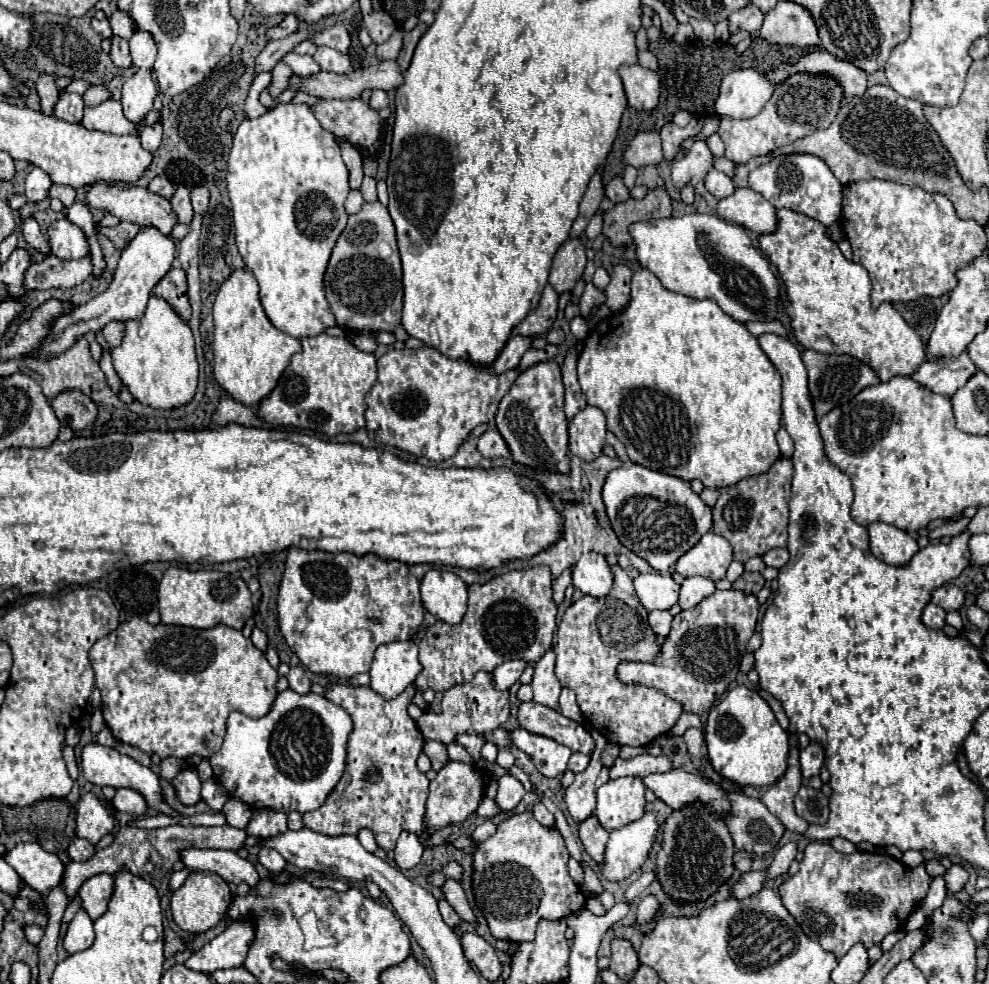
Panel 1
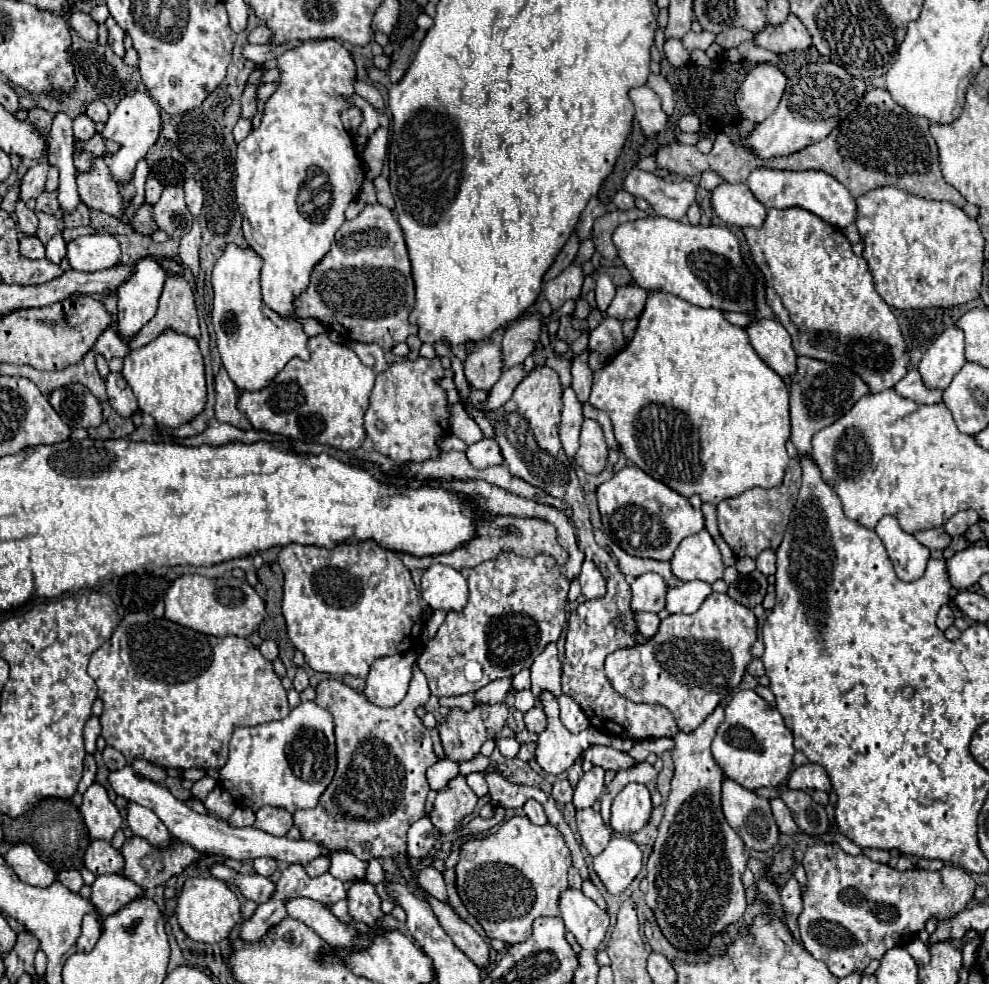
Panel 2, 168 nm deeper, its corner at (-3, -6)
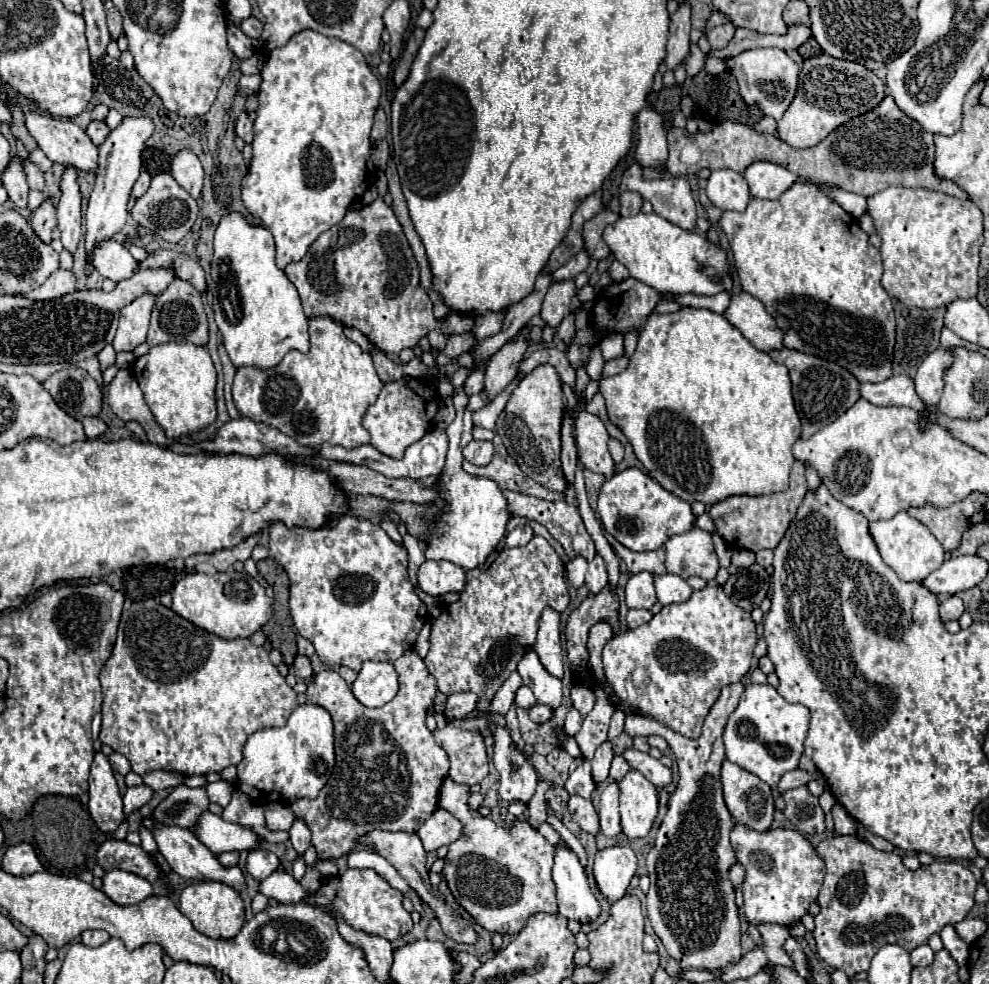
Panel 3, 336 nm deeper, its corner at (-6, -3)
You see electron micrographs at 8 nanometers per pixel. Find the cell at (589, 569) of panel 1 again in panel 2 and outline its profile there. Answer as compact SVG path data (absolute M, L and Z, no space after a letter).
M585 559L581 575L579 575L579 581L581 581L583 595L587 599L599 599L599 597L605 595L605 579L603 579L601 571L595 567L593 561Z

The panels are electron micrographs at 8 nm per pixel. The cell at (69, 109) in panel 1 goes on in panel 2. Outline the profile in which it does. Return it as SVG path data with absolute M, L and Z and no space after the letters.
M79 115L75 117L73 121L73 131L75 131L75 137L81 139L81 141L89 141L97 131L95 131L95 123L87 117L87 115Z

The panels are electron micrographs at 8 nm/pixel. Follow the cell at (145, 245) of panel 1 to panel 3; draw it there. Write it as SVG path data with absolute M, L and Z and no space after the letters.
M142 294L134 302L130 302L128 306L122 308L114 342L112 342L116 352L134 350L138 344L142 344L146 340L154 304L156 304L154 294Z

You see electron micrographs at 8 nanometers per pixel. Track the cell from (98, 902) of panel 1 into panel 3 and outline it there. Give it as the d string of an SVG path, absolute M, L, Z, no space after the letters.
M110 870L102 878L102 892L120 906L138 904L152 894L152 884L124 870Z

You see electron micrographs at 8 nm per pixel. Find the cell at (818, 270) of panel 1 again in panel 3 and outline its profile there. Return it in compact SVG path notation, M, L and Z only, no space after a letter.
M796 182L778 200L758 200L758 198L752 198L748 208L746 208L746 212L724 212L722 218L720 218L720 226L726 232L730 248L734 252L734 260L736 260L736 266L738 266L738 274L740 274L740 282L742 282L744 292L748 292L754 298L758 298L764 304L764 308L774 316L778 328L784 332L784 346L786 348L792 348L792 350L798 350L798 352L804 352L804 354L812 354L812 356L818 356L818 358L834 360L842 368L850 370L860 382L882 382L882 380L888 380L892 376L894 338L896 338L894 308L892 308L890 296L880 286L880 278L882 278L880 252L878 252L878 248L868 244L868 234L864 234L860 230L856 218L846 214L838 204L830 202L828 196L824 192L820 192L814 184Z

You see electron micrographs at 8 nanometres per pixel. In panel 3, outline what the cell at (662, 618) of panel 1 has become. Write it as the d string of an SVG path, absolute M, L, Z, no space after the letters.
M628 610L628 616L626 616L628 628L638 628L638 626L650 622L650 620L652 620L650 610Z

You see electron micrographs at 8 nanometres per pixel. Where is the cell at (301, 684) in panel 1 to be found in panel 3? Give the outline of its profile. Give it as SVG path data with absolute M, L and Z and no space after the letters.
M296 656L296 660L294 660L292 668L294 668L294 674L296 674L298 678L302 678L302 680L308 680L308 678L312 676L310 660L308 660L306 656Z

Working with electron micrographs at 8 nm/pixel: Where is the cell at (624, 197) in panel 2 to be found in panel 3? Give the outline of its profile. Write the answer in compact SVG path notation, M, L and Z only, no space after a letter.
M624 192L620 196L620 216L638 214L642 208L642 196L638 192Z

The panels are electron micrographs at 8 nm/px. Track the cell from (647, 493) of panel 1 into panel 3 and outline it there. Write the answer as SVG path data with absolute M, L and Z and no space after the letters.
M638 468L616 472L604 482L598 494L598 512L604 530L608 530L608 534L612 534L620 544L634 552L650 552L662 548L670 536L692 530L696 520L692 506L686 500L666 492L656 480L648 478L648 474Z

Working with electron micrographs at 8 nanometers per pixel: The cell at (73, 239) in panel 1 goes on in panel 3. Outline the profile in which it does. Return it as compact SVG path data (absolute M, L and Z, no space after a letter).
M110 238L110 240L102 240L102 244L96 244L92 248L90 264L94 266L94 270L100 272L100 276L120 282L134 274L138 262L122 244Z

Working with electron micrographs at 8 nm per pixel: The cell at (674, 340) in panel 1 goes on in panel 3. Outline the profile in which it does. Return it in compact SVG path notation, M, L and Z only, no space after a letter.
M684 306L678 312L670 312L670 314L650 314L646 324L640 330L638 348L630 356L628 368L616 376L600 378L598 386L600 386L600 394L606 400L606 412L608 412L610 422L624 432L624 436L634 448L636 458L644 464L650 476L656 478L662 488L676 494L678 498L686 502L698 500L698 502L704 502L706 506L712 506L734 494L758 496L758 494L772 494L772 492L780 492L788 488L788 474L794 462L792 444L800 438L800 418L794 408L792 390L788 390L788 372L782 364L776 364L766 352L754 348L740 334L740 330L736 330L722 314L716 314L706 308L692 308L692 306Z

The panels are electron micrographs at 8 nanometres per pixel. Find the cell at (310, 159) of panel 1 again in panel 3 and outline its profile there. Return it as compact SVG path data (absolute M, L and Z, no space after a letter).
M302 30L298 34L294 34L290 38L290 42L282 48L276 48L272 52L266 54L266 64L262 68L262 84L260 84L260 92L258 92L258 110L256 110L256 120L254 120L254 150L252 150L252 160L250 160L250 168L248 174L242 180L242 202L246 206L246 210L260 220L260 224L272 232L274 242L276 242L276 264L278 268L286 268L286 264L290 262L298 262L302 260L302 256L306 256L310 244L314 244L314 240L318 240L318 236L326 230L330 230L334 224L342 222L344 214L348 212L350 204L360 198L368 184L372 174L376 174L376 170L372 170L370 164L370 152L372 152L372 142L370 142L370 128L372 128L372 114L378 108L378 100L380 100L380 82L378 78L372 74L372 70L368 68L364 56L360 50L356 50L354 46L338 40L338 38L328 38L322 36L314 30Z

